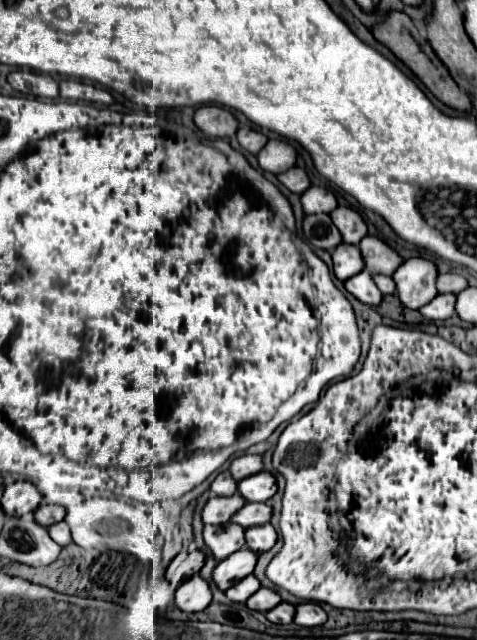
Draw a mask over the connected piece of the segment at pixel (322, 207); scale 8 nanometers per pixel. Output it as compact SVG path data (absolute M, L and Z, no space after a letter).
M310 186L302 194L302 208L306 214L318 214L318 212L332 212L336 208L336 198L330 190L322 186Z

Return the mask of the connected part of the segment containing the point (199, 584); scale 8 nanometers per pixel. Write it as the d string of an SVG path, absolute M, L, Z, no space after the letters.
M194 574L176 590L176 606L184 612L200 612L212 602L210 584L200 576Z

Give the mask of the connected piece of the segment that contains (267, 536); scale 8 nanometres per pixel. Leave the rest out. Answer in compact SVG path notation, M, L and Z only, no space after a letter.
M262 524L262 526L252 526L246 530L246 544L250 550L254 552L266 552L270 550L278 540L276 530L272 528L272 524Z

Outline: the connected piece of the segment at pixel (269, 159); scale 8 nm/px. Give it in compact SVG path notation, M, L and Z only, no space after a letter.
M274 138L258 152L258 164L266 172L282 174L296 164L296 156L298 154L290 144L286 144L284 140Z

